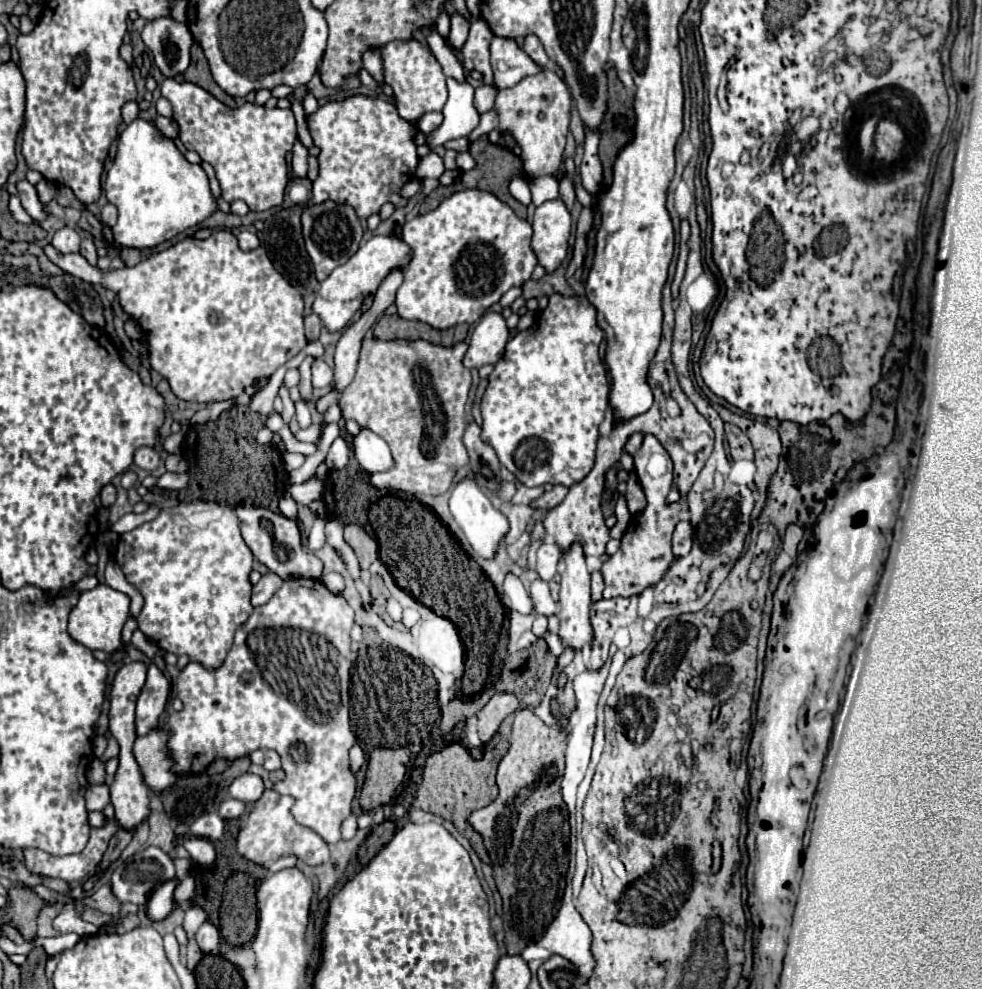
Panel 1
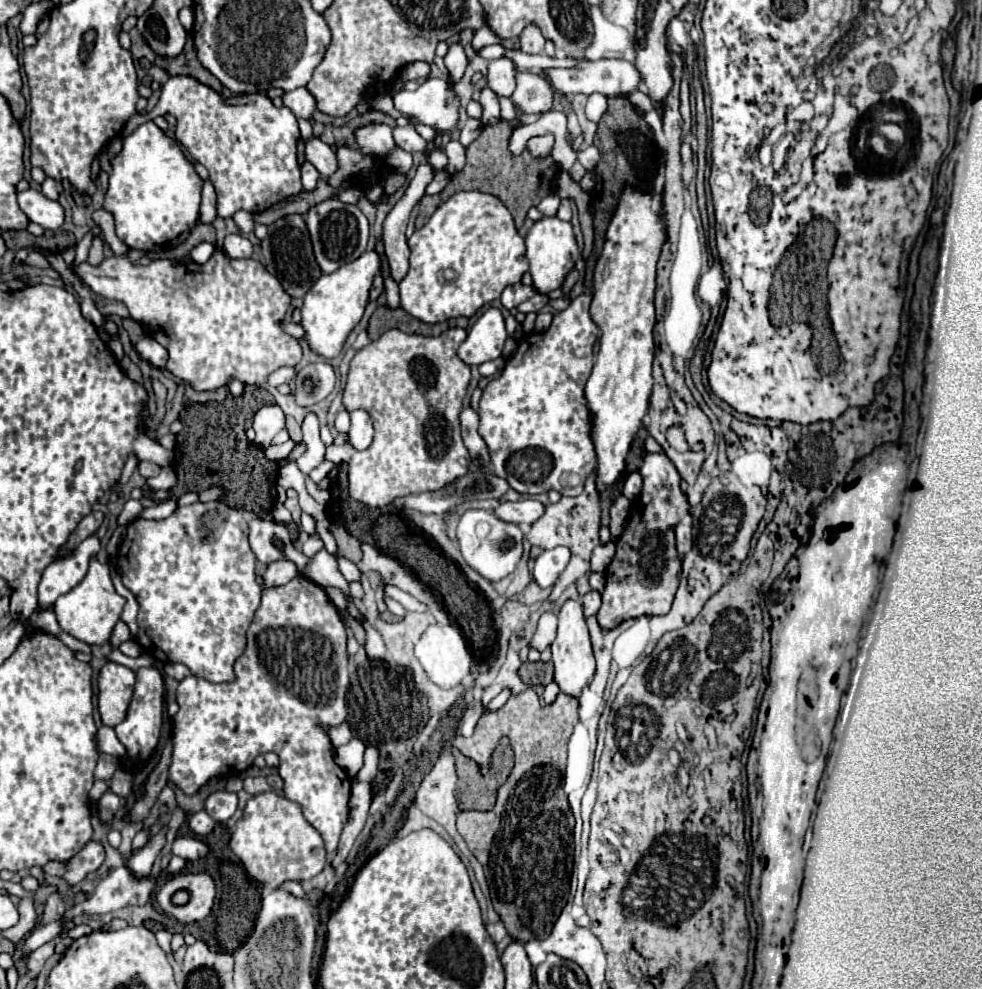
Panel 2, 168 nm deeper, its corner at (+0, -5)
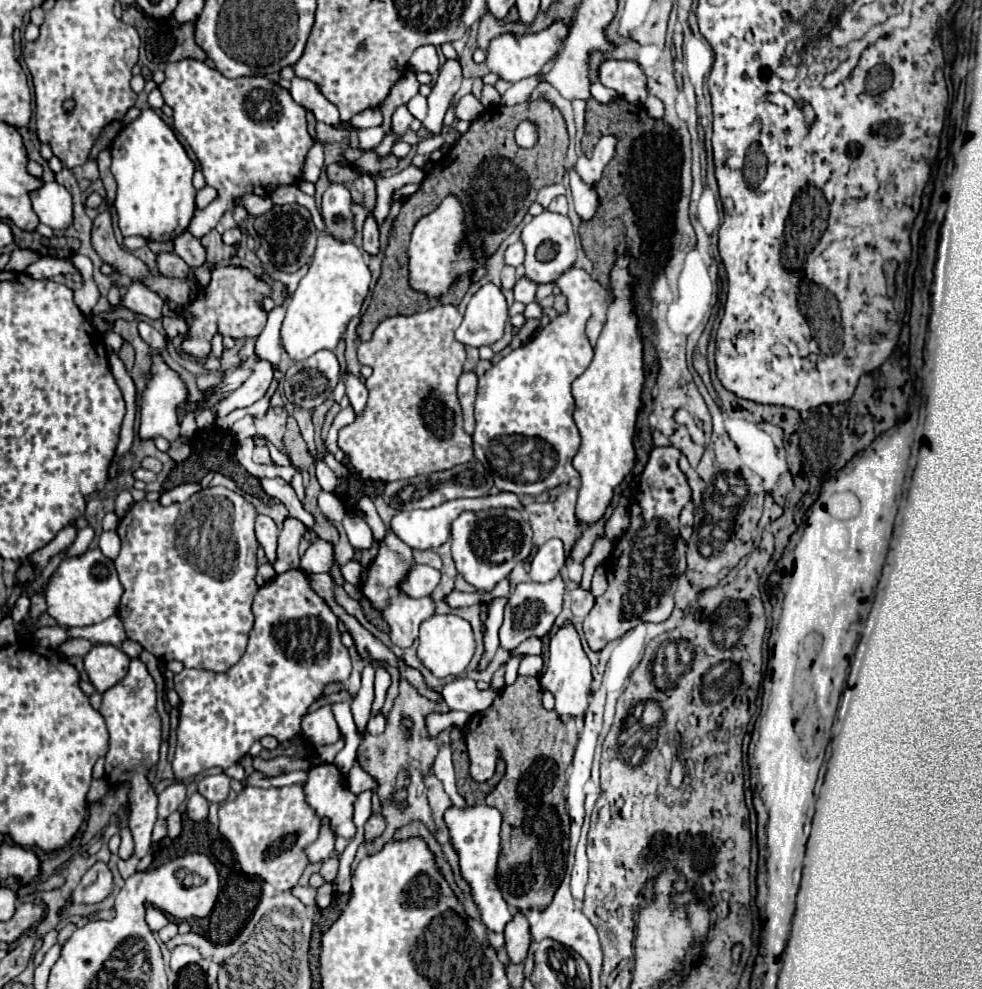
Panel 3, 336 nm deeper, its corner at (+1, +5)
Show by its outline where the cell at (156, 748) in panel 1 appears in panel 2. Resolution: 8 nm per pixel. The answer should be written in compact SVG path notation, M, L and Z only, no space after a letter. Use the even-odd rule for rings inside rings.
M102 726L97 733L98 750L104 754L110 754L118 760L122 760L126 756L126 748L122 746L122 742L118 742L118 736L114 734L112 728Z

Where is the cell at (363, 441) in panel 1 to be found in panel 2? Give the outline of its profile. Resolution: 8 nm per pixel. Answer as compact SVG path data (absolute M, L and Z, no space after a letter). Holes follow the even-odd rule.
M356 410L350 414L350 418L352 426L348 432L348 442L354 446L354 450L368 450L370 442L374 440L374 428L370 416L362 410Z

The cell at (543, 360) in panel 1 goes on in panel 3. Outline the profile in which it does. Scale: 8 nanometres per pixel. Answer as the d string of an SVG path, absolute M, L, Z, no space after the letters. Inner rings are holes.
M571 268L559 280L557 286L567 296L567 314L561 314L551 320L549 326L541 328L527 344L513 350L505 358L497 360L481 378L477 386L477 402L475 402L475 430L471 434L475 458L485 464L485 468L493 468L493 482L501 492L511 492L517 496L539 496L551 488L561 484L569 484L577 478L577 470L571 460L577 454L581 436L573 424L573 408L575 400L571 394L571 382L581 376L593 360L593 348L585 336L585 324L591 316L591 304L603 302L607 298L605 288L593 280L585 270Z

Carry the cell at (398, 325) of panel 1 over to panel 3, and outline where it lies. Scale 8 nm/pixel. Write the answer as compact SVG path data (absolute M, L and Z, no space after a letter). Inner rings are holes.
M545 98L529 100L517 106L499 106L495 110L485 110L477 120L473 120L469 132L463 134L457 140L457 144L439 162L433 164L433 168L427 172L425 180L421 182L419 190L403 202L401 212L393 222L389 244L385 248L381 274L373 290L373 302L369 302L369 308L361 318L359 338L367 338L377 328L377 324L381 324L381 320L387 320L391 316L417 314L441 304L457 306L463 294L469 290L471 286L469 276L457 278L449 286L449 292L445 292L439 298L425 296L423 292L411 288L407 248L409 248L409 236L413 232L413 226L419 222L419 218L433 212L435 206L439 206L445 196L449 194L457 196L457 200L465 210L465 228L467 228L465 242L475 244L473 248L483 246L485 258L491 258L499 250L501 242L523 220L529 206L535 202L537 192L543 186L551 186L563 180L567 144L569 138L567 138L565 120L561 112ZM523 120L533 120L539 124L539 142L531 150L517 146L513 138L517 124Z

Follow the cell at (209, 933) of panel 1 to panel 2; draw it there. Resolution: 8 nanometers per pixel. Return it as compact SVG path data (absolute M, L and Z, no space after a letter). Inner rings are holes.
M198 940L196 944L188 946L188 952L186 952L186 958L184 958L184 966L182 966L182 968L184 968L186 972L192 972L192 970L196 970L198 966L206 966L208 956L210 956L208 944L202 942L202 940Z

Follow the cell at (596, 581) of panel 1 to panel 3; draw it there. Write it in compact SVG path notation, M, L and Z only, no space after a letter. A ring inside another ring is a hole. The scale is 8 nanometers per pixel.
M583 588L571 590L571 592L567 594L567 598L569 598L569 602L571 602L571 612L573 612L573 616L579 618L579 620L589 614L589 610L593 608L593 602L595 602L593 594L587 592L587 590L583 590Z

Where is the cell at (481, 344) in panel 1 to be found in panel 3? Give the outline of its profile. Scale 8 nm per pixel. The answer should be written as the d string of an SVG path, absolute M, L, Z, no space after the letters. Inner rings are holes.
M487 282L483 284L467 304L463 322L455 332L455 338L467 346L491 346L503 336L505 322L509 320L509 308L501 288Z

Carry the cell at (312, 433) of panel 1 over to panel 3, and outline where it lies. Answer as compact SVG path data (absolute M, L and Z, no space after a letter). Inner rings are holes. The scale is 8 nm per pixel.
M435 306L431 310L425 310L425 312L417 312L413 316L395 316L395 318L387 318L385 322L379 324L379 328L375 330L373 338L369 342L361 342L359 344L359 362L361 364L367 364L373 368L373 374L365 380L365 386L369 390L369 400L367 400L367 406L365 406L365 412L361 416L355 418L353 424L345 426L339 430L339 436L337 440L338 447L343 450L346 456L349 456L349 462L351 466L359 472L359 476L363 480L383 480L383 482L391 482L391 480L405 480L405 478L413 478L413 476L419 476L419 474L429 474L429 472L439 472L439 470L449 470L457 464L465 464L469 460L473 460L473 444L471 444L471 438L469 434L465 434L463 430L463 416L461 416L461 406L459 406L459 400L457 400L457 380L463 372L463 362L466 361L465 346L455 340L455 330L459 328L463 316L457 312L455 306Z

